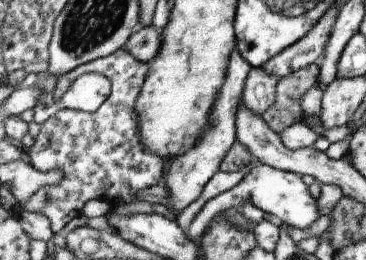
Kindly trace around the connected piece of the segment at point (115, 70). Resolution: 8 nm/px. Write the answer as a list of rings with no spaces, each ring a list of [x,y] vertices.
[[[124,48],[110,55],[79,65],[62,76],[55,96],[61,98],[84,74],[102,74],[113,83],[108,99],[96,112],[63,109],[40,125],[38,136],[28,150],[31,164],[40,171],[59,169],[63,179],[54,187],[38,190],[24,207],[51,219],[53,232],[60,233],[66,223],[81,217],[83,207],[93,199],[108,200],[113,206],[136,199],[140,190],[164,182],[168,162],[148,152],[140,139],[135,105],[147,80],[149,64],[140,61]]]

